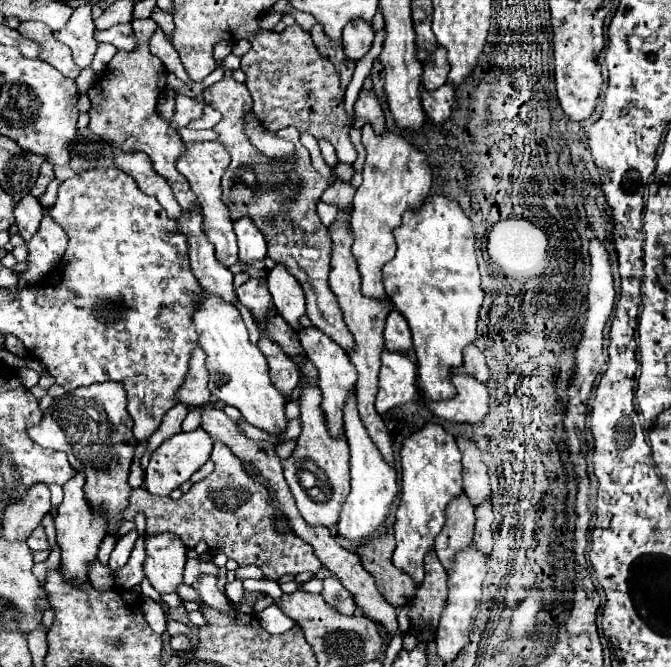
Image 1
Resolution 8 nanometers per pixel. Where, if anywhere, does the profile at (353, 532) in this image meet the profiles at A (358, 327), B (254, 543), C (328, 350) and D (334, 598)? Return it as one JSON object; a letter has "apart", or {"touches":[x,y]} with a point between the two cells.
{"A":{"touches":[368,432]},"B":"apart","C":{"touches":[342,411]},"D":"apart"}

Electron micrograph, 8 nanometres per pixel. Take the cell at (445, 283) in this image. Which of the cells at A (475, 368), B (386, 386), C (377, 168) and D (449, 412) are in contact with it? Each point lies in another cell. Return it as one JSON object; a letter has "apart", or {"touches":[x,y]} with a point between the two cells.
{"A":{"touches":[462,355]},"B":{"touches":[415,380]},"C":{"touches":[396,243]},"D":{"touches":[453,389]}}

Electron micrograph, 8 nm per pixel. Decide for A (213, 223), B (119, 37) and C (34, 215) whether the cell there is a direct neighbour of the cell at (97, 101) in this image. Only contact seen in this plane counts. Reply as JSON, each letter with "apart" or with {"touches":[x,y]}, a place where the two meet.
{"A":{"touches":[186,178]},"B":{"touches":[135,40]},"C":"apart"}

